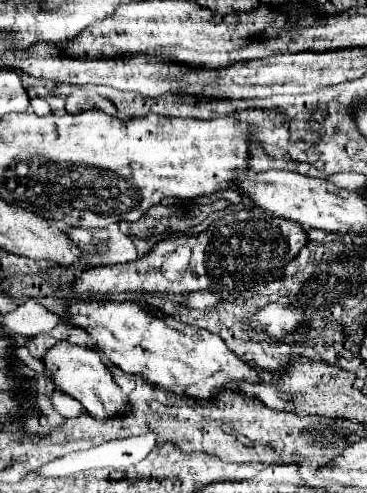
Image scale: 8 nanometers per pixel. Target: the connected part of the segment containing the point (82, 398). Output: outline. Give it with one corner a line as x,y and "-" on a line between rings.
62,342
48,350
44,364
52,372
54,384
60,386
62,392
66,392
74,400
78,400
88,410
90,416
94,416
98,420
108,420
108,418
120,418
120,416
130,414
128,398
122,394
120,386
114,382
112,372
104,366
100,352

